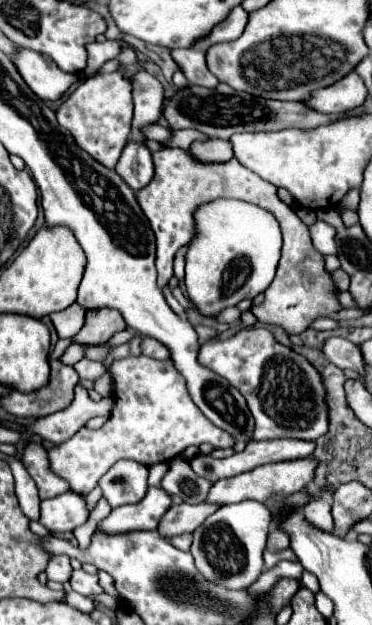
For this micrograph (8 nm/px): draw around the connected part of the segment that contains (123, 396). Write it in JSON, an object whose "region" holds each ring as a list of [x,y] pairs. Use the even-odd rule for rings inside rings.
{"region":[[[138,355],[114,361],[110,371],[116,379],[116,409],[104,427],[82,427],[72,439],[56,445],[50,451],[32,441],[24,447],[22,463],[38,485],[40,499],[66,493],[70,487],[80,495],[88,495],[100,477],[120,459],[154,465],[170,461],[190,445],[212,443],[216,449],[232,447],[230,434],[200,415],[200,409],[196,409],[188,395],[180,395],[180,373],[174,369],[172,361],[158,361],[148,355]]]}

